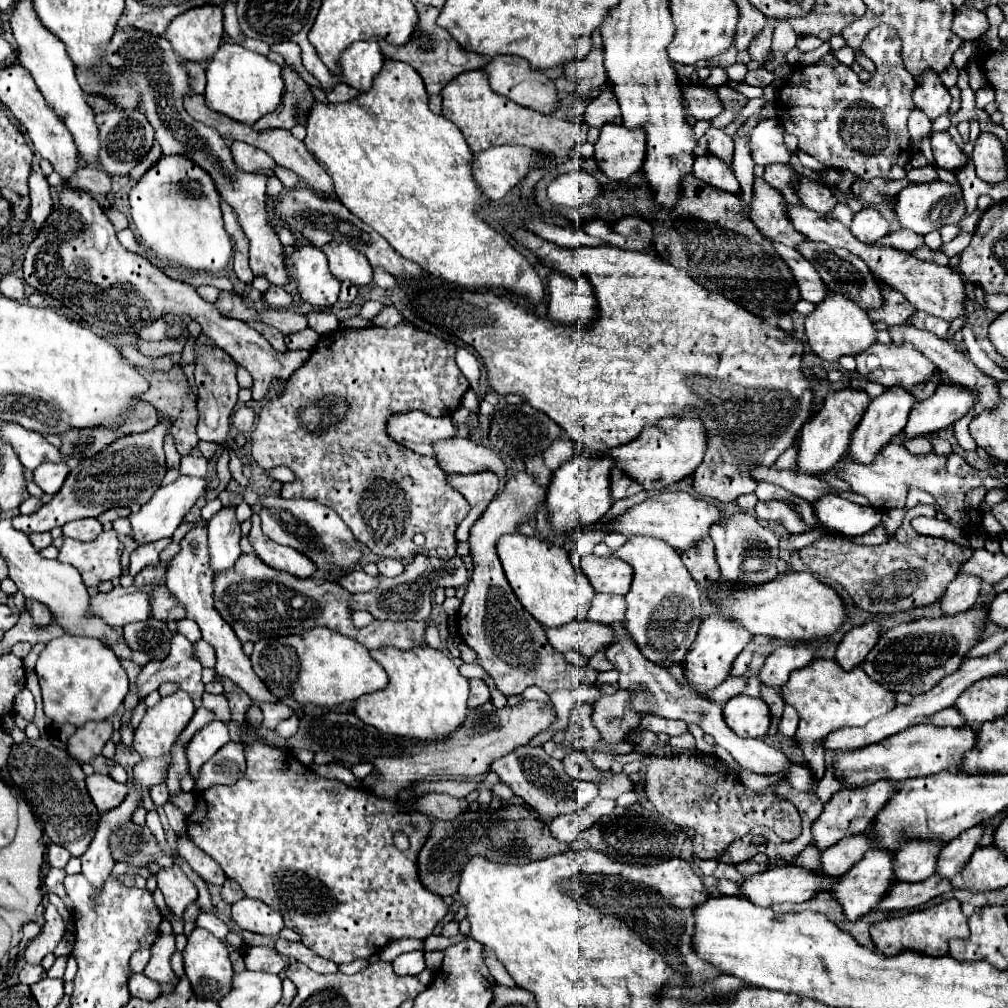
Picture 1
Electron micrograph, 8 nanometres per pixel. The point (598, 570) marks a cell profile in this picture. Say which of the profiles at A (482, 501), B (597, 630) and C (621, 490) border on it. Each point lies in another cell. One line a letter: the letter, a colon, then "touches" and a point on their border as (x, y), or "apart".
A: apart
B: apart
C: apart

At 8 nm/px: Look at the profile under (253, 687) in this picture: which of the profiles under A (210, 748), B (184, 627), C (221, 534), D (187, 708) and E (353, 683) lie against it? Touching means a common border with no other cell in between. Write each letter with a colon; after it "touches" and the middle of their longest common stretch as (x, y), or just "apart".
A: apart
B: touches (197, 624)
C: touches (208, 549)
D: apart
E: touches (261, 679)

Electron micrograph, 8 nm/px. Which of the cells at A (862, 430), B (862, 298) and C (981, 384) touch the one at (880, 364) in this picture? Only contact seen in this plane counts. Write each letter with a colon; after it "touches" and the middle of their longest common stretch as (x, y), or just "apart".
A: touches (900, 385)
B: apart
C: touches (923, 355)

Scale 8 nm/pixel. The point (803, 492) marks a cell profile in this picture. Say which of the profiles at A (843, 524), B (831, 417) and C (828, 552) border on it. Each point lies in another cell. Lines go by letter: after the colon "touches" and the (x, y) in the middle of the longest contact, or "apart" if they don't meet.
A: touches (819, 497)
B: touches (805, 473)
C: apart

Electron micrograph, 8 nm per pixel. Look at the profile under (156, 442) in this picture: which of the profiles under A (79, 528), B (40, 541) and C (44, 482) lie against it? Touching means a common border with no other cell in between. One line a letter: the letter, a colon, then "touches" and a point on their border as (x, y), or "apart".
A: touches (79, 519)
B: touches (38, 532)
C: touches (62, 484)

